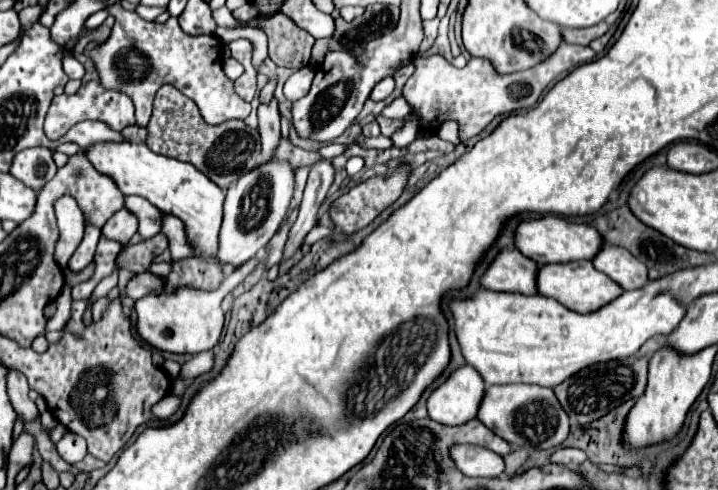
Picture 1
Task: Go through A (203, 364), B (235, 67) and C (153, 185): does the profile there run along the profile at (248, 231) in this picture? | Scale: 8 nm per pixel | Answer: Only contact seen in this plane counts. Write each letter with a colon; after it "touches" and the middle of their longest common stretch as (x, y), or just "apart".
A: apart
B: apart
C: touches (220, 225)

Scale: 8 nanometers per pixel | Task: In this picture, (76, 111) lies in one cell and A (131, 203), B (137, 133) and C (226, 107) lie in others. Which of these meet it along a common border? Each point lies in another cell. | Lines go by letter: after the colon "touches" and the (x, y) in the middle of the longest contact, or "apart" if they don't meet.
A: apart
B: touches (127, 126)
C: touches (122, 92)

